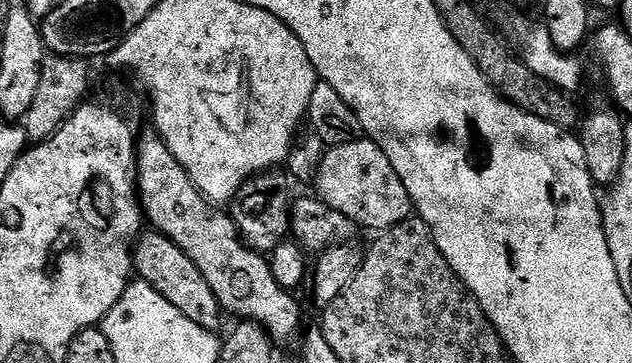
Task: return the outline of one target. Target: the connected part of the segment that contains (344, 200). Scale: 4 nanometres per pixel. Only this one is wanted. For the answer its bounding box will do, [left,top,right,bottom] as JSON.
[314,138,413,234]

